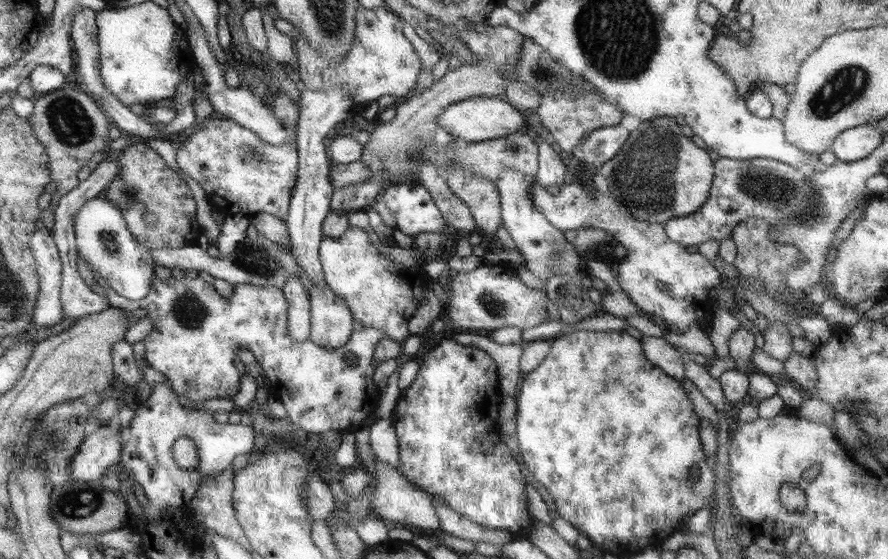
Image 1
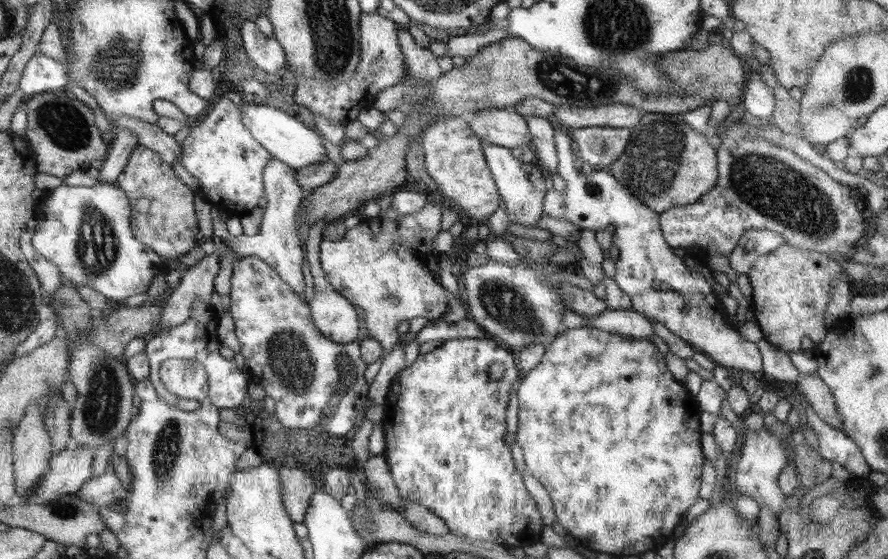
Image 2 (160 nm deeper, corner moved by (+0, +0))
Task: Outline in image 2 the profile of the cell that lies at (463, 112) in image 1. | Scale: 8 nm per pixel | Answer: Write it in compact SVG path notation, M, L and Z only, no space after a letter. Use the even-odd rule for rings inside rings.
M486 108L475 111L468 122L482 142L488 141L511 149L532 145L528 121L513 108Z

